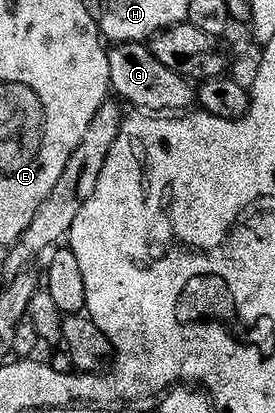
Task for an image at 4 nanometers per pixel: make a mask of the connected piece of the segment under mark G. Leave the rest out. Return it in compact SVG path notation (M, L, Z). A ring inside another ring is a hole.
M128 42L111 48L108 52L108 67L111 90L115 94L119 93L128 104L135 105L138 108L135 110L150 115L174 115L189 110L195 104L195 86L187 78L172 71L172 67L164 67L164 63L156 59L149 44Z

